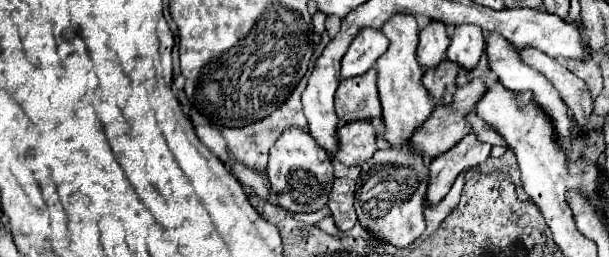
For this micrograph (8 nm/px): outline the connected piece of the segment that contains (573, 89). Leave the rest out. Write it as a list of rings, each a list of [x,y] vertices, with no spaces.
[[[526,46],[526,48],[518,48],[516,52],[524,64],[530,64],[530,68],[536,68],[554,84],[554,88],[560,92],[562,100],[570,108],[576,126],[580,130],[586,130],[586,118],[592,114],[592,98],[586,82],[574,76],[560,60],[542,54],[536,48]]]

